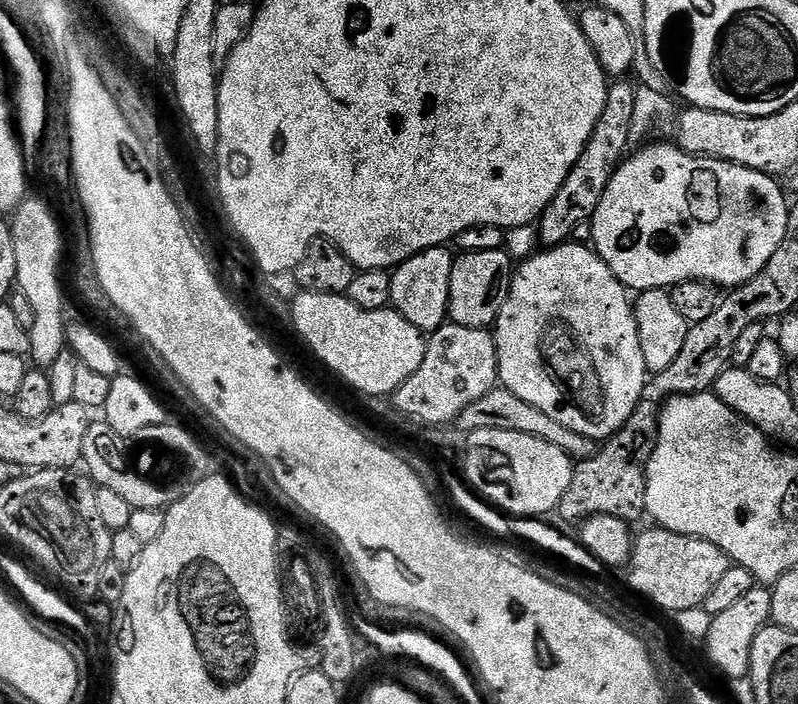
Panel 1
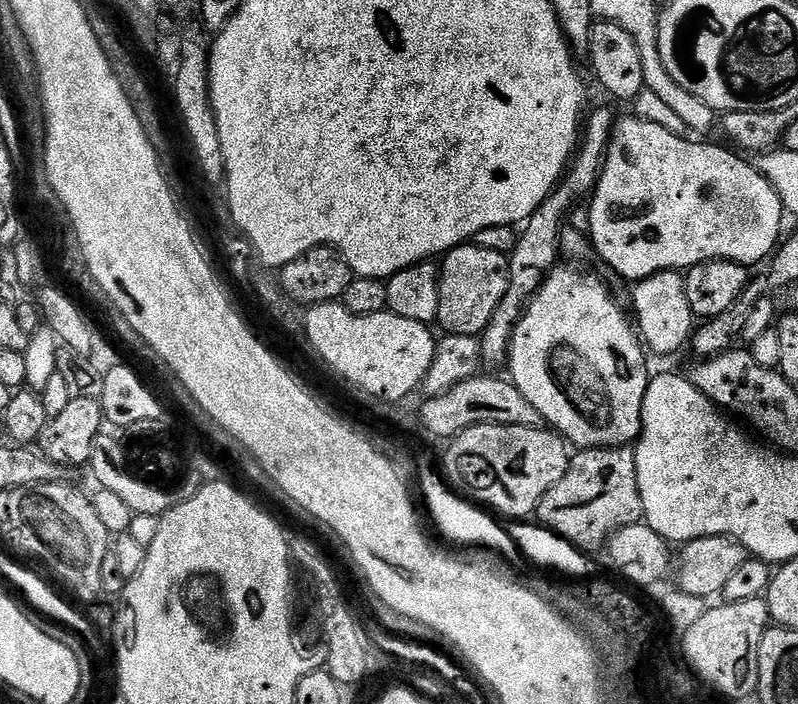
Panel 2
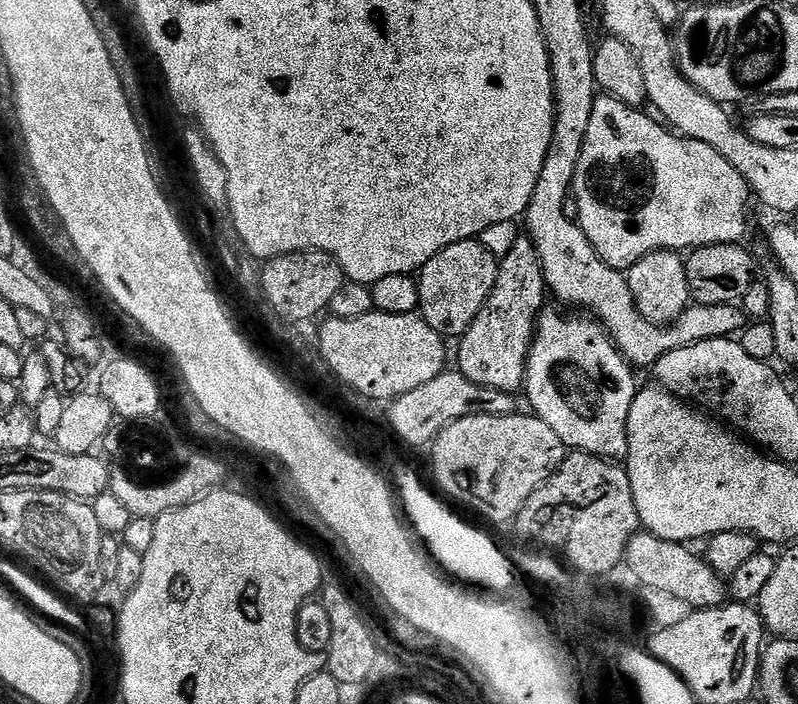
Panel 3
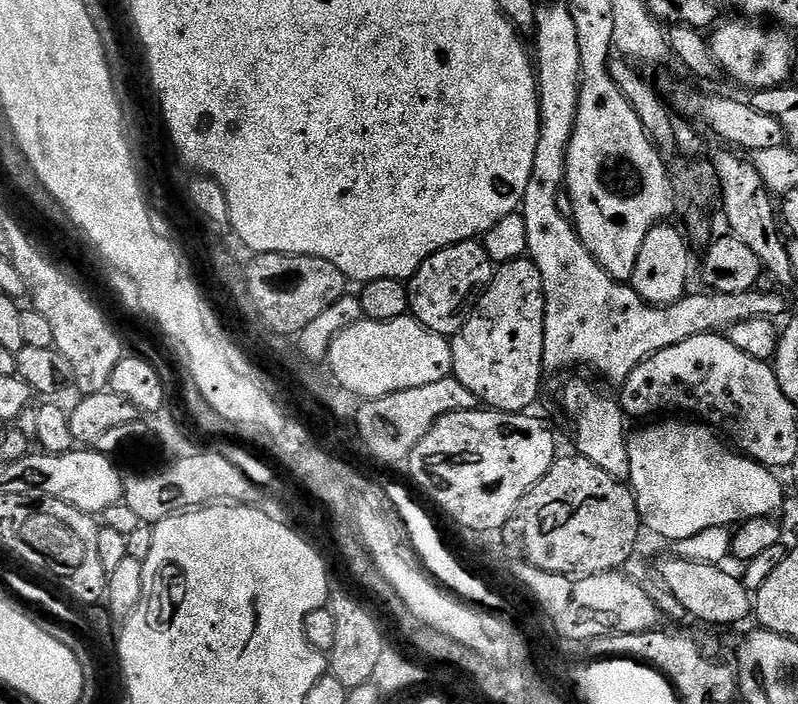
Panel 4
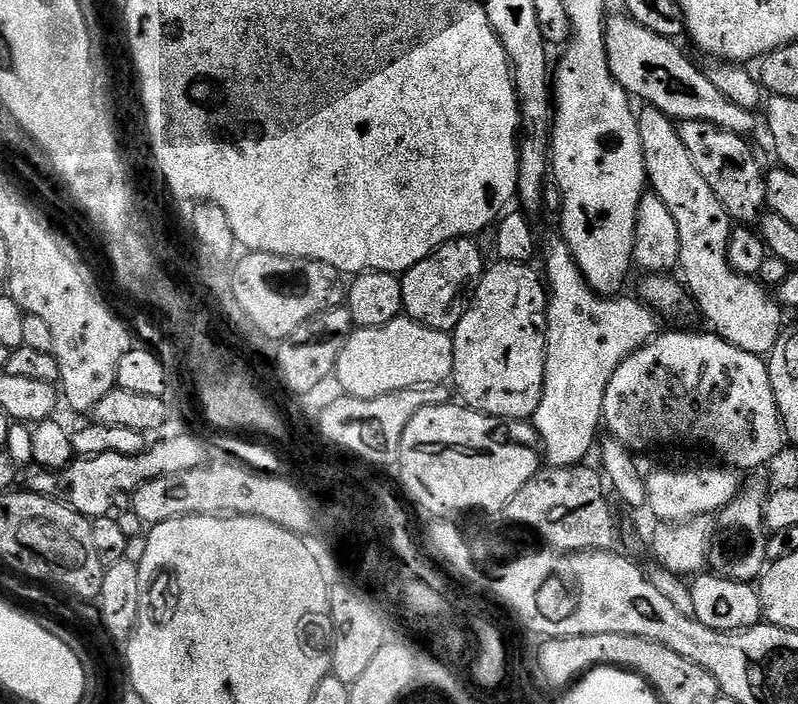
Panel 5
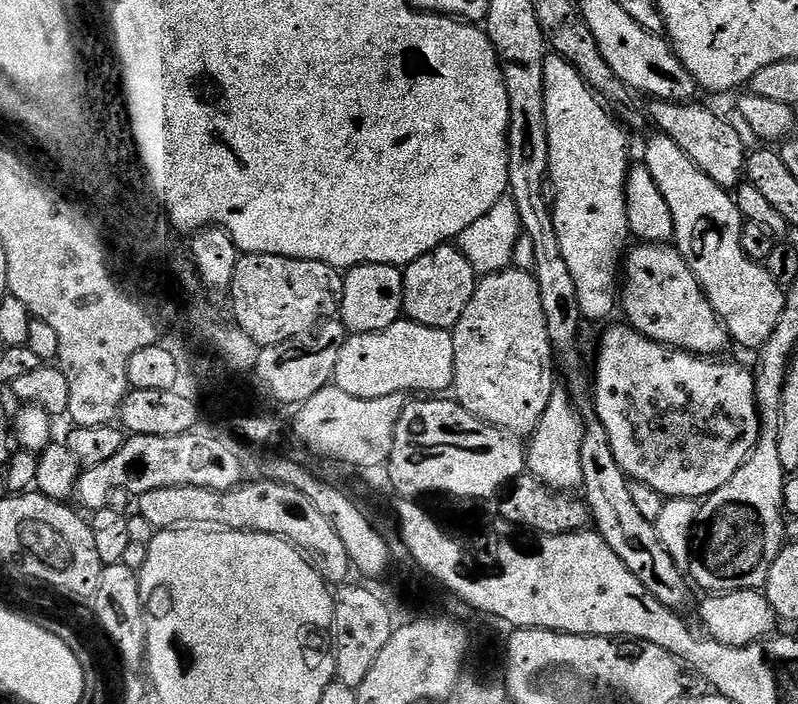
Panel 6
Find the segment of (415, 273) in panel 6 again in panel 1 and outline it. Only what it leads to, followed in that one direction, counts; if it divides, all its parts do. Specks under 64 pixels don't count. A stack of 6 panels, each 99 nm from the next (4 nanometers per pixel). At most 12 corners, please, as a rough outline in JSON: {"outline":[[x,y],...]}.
{"outline":[[504,250],[460,252],[448,320],[491,329],[512,285]]}

